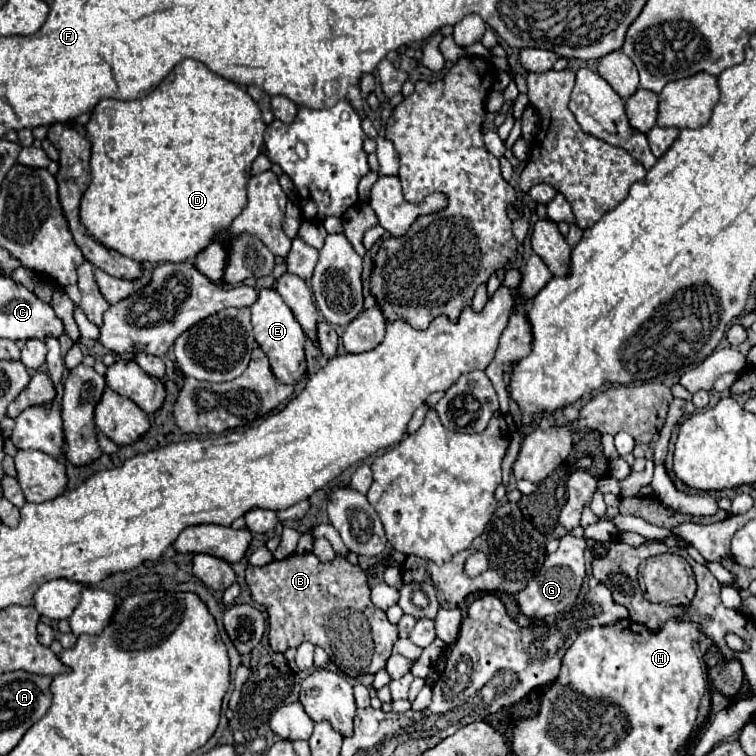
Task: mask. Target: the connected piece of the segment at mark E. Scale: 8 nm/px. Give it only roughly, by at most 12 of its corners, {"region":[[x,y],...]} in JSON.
{"region":[[274,288],[250,306],[256,342],[284,384],[306,374],[306,336]]}

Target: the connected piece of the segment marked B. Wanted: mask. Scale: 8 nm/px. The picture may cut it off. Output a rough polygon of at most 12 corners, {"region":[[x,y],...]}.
{"region":[[312,552],[246,582],[274,652],[308,640],[348,676],[386,666],[396,624],[366,572]]}

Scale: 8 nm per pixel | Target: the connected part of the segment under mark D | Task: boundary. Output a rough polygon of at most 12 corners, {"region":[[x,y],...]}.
{"region":[[186,58],[86,124],[80,222],[194,260],[246,206],[260,108]]}

